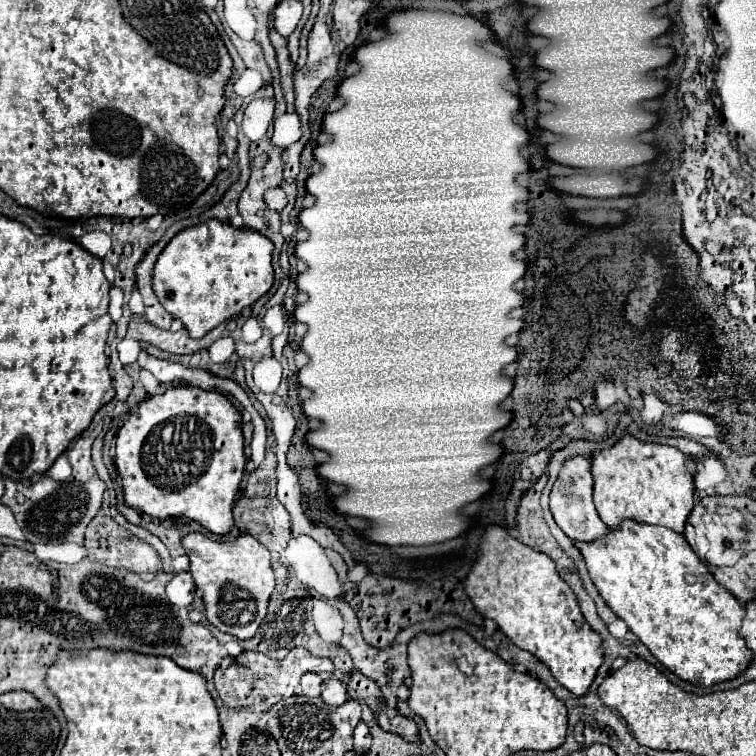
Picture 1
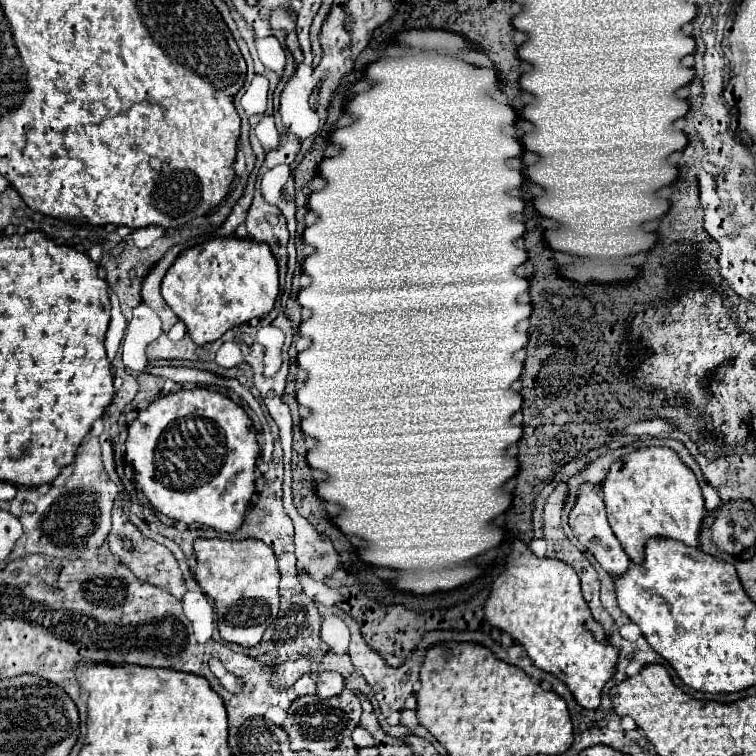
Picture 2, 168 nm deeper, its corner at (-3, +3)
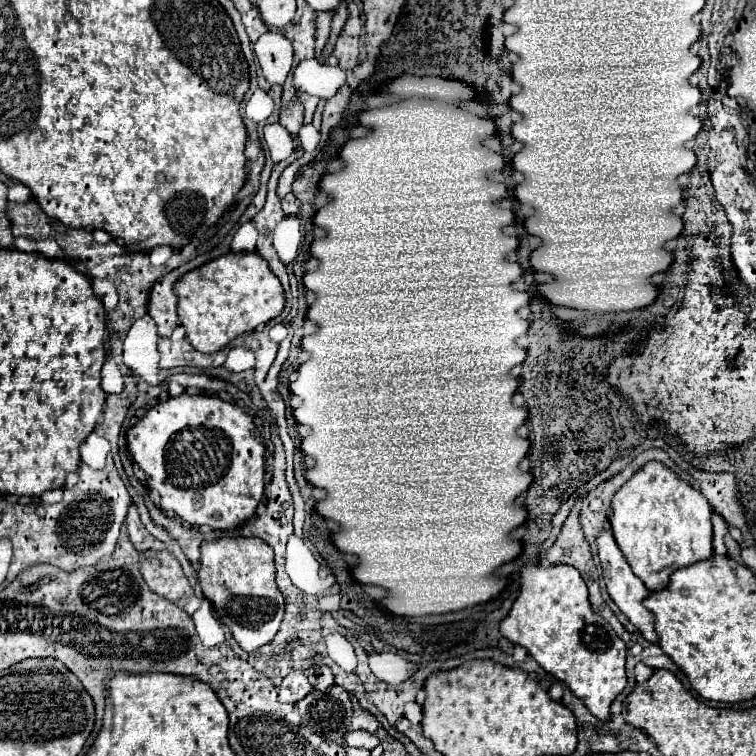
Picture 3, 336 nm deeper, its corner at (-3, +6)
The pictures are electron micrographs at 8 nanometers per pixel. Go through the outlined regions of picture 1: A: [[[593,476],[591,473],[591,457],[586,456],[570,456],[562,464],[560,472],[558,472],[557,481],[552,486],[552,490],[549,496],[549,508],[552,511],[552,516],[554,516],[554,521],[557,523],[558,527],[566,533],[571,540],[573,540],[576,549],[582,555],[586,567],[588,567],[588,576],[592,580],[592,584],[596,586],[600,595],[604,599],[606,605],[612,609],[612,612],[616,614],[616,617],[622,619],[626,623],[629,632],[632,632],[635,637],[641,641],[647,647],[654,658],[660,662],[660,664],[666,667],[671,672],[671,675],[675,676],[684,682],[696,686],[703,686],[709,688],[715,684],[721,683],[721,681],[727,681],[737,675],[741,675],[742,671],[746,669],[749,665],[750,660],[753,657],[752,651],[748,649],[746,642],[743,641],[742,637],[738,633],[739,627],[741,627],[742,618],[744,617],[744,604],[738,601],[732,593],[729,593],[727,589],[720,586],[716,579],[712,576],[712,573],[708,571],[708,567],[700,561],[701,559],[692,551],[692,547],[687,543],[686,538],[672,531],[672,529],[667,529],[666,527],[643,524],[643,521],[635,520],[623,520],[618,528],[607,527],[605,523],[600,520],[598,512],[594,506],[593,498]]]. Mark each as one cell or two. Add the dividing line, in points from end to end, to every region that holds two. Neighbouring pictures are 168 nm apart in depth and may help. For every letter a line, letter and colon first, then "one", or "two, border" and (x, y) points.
A: two, border (607, 527), (605, 534), (598, 539), (573, 540)

